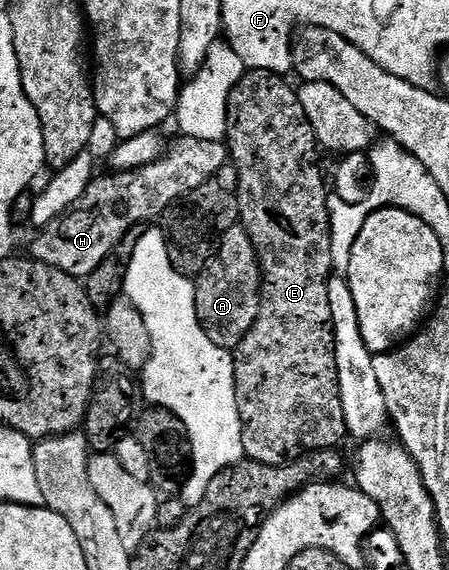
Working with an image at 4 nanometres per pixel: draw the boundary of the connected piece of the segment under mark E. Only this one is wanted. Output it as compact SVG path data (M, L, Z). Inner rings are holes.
M251 70L243 74L242 79L232 88L228 96L226 109L226 137L228 154L233 166L238 169L239 186L236 193L238 199L238 216L240 224L248 232L258 257L258 266L262 270L262 299L256 316L256 324L244 336L234 355L234 387L236 388L236 404L242 421L242 443L246 458L251 462L268 464L269 466L282 466L285 462L296 460L301 454L313 450L333 450L339 445L341 438L347 437L346 421L340 400L340 384L338 383L338 369L334 355L334 326L331 324L332 308L328 304L328 288L334 266L334 242L330 239L330 206L326 203L328 186L322 183L322 170L318 167L318 154L320 147L314 138L312 128L308 124L308 116L300 108L298 94L295 87L286 83L287 79L280 74L270 71Z

